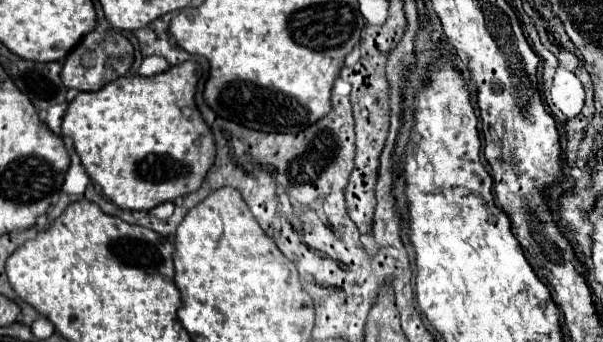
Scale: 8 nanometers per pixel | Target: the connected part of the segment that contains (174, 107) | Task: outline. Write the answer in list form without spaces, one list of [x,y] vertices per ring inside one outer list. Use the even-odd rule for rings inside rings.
[[[191,59],[153,77],[121,77],[95,93],[79,93],[69,103],[61,125],[63,135],[73,139],[73,147],[91,181],[99,183],[103,195],[115,205],[133,211],[151,211],[157,205],[185,197],[203,185],[207,171],[215,163],[215,137],[195,103],[199,81],[197,67],[199,63]]]

